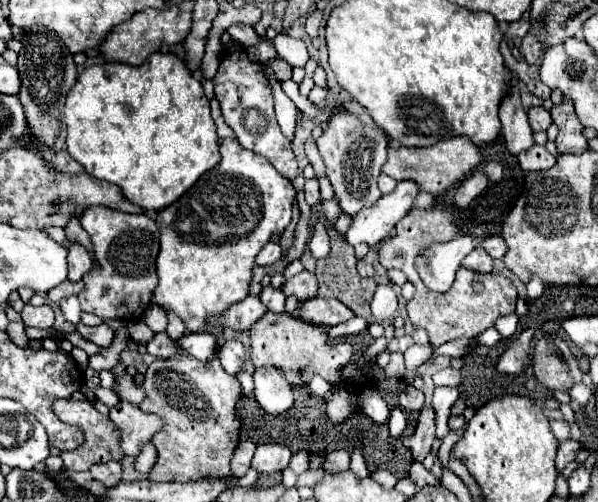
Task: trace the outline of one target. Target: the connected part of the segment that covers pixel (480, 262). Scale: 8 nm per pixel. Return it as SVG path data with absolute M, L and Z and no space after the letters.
M476 246L476 248L464 258L462 266L470 268L470 270L476 270L476 272L492 272L494 260L492 260L492 256L490 256L482 246Z

